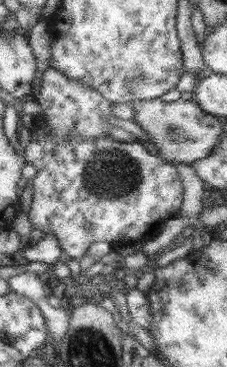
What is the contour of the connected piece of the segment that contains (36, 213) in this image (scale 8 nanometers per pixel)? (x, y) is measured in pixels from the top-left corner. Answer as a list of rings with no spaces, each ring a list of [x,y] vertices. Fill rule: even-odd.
[[[42,124],[31,130],[31,141],[23,148],[22,155],[37,169],[32,179],[33,202],[27,213],[28,218],[33,228],[44,234],[54,234],[64,255],[71,259],[79,260],[85,256],[93,242],[109,242],[113,248],[122,243],[144,243],[180,212],[184,190],[176,166],[141,143],[122,142],[111,136],[100,136],[93,140],[78,139],[77,135],[67,142],[55,142]],[[85,222],[91,224],[91,231],[85,229]]]

